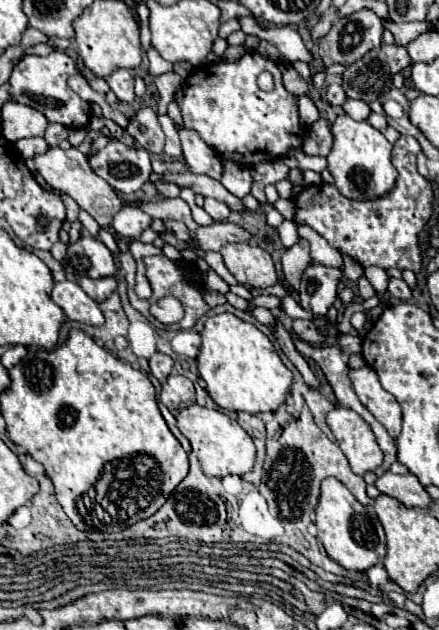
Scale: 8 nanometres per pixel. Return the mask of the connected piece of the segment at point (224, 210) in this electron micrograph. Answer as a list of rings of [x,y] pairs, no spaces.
[[[210,197],[204,199],[204,211],[206,211],[214,221],[224,221],[224,219],[230,215],[230,209],[228,209],[226,203],[216,201],[216,199],[210,199]]]

